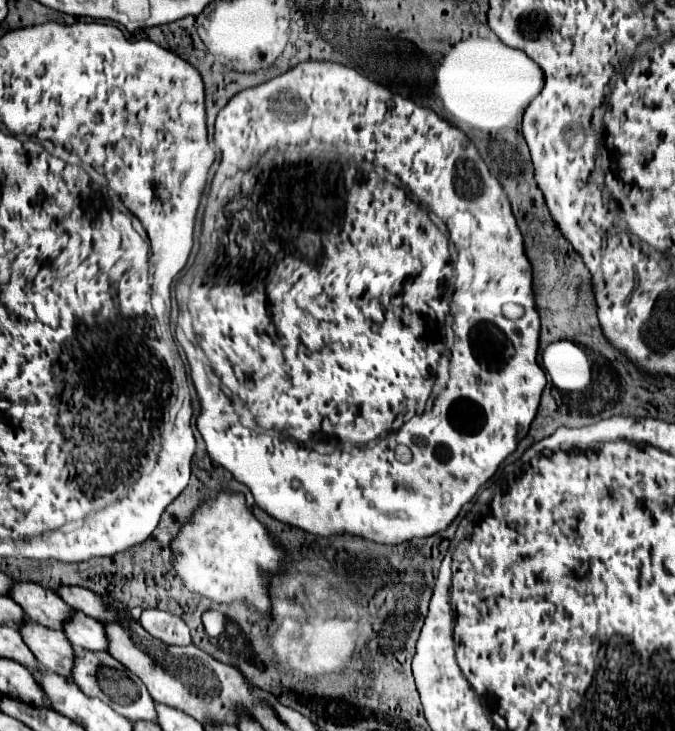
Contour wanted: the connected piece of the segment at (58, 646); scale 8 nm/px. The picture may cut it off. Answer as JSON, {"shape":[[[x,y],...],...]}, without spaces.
{"shape":[[[28,621],[20,629],[20,633],[26,645],[30,645],[30,651],[34,651],[34,657],[38,659],[38,663],[46,671],[52,671],[70,679],[72,667],[74,667],[74,647],[64,635],[64,631],[58,633],[54,629],[46,629],[44,625]]]}

